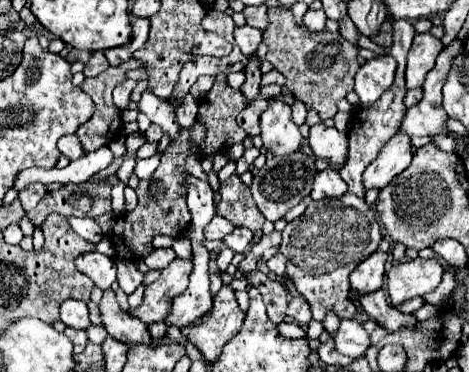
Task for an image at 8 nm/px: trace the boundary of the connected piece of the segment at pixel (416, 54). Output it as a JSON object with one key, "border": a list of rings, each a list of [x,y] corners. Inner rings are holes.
{"border":[[[420,33],[414,37],[414,43],[408,51],[408,65],[406,65],[406,89],[416,89],[424,85],[424,79],[434,67],[438,53],[442,51],[440,39],[432,37],[430,33]]]}

